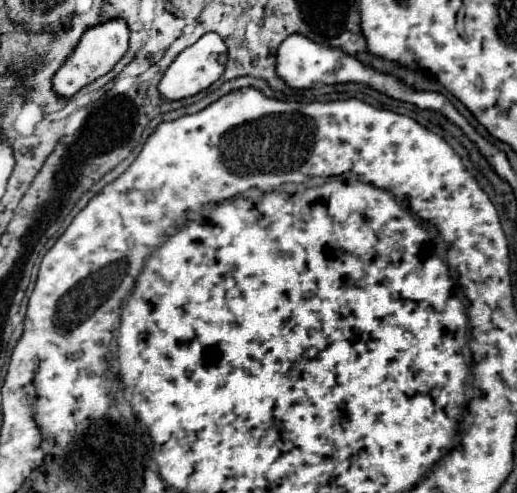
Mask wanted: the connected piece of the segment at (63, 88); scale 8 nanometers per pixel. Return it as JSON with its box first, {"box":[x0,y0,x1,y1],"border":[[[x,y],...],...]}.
{"box":[52,18,130,98],"border":[[[112,18],[108,22],[102,22],[102,24],[86,28],[82,38],[74,46],[72,54],[64,60],[64,64],[52,76],[52,90],[60,98],[72,98],[78,90],[82,90],[84,86],[88,86],[96,78],[108,74],[116,66],[116,62],[126,54],[126,50],[128,50],[128,36],[130,36],[128,24],[122,18]]]}

